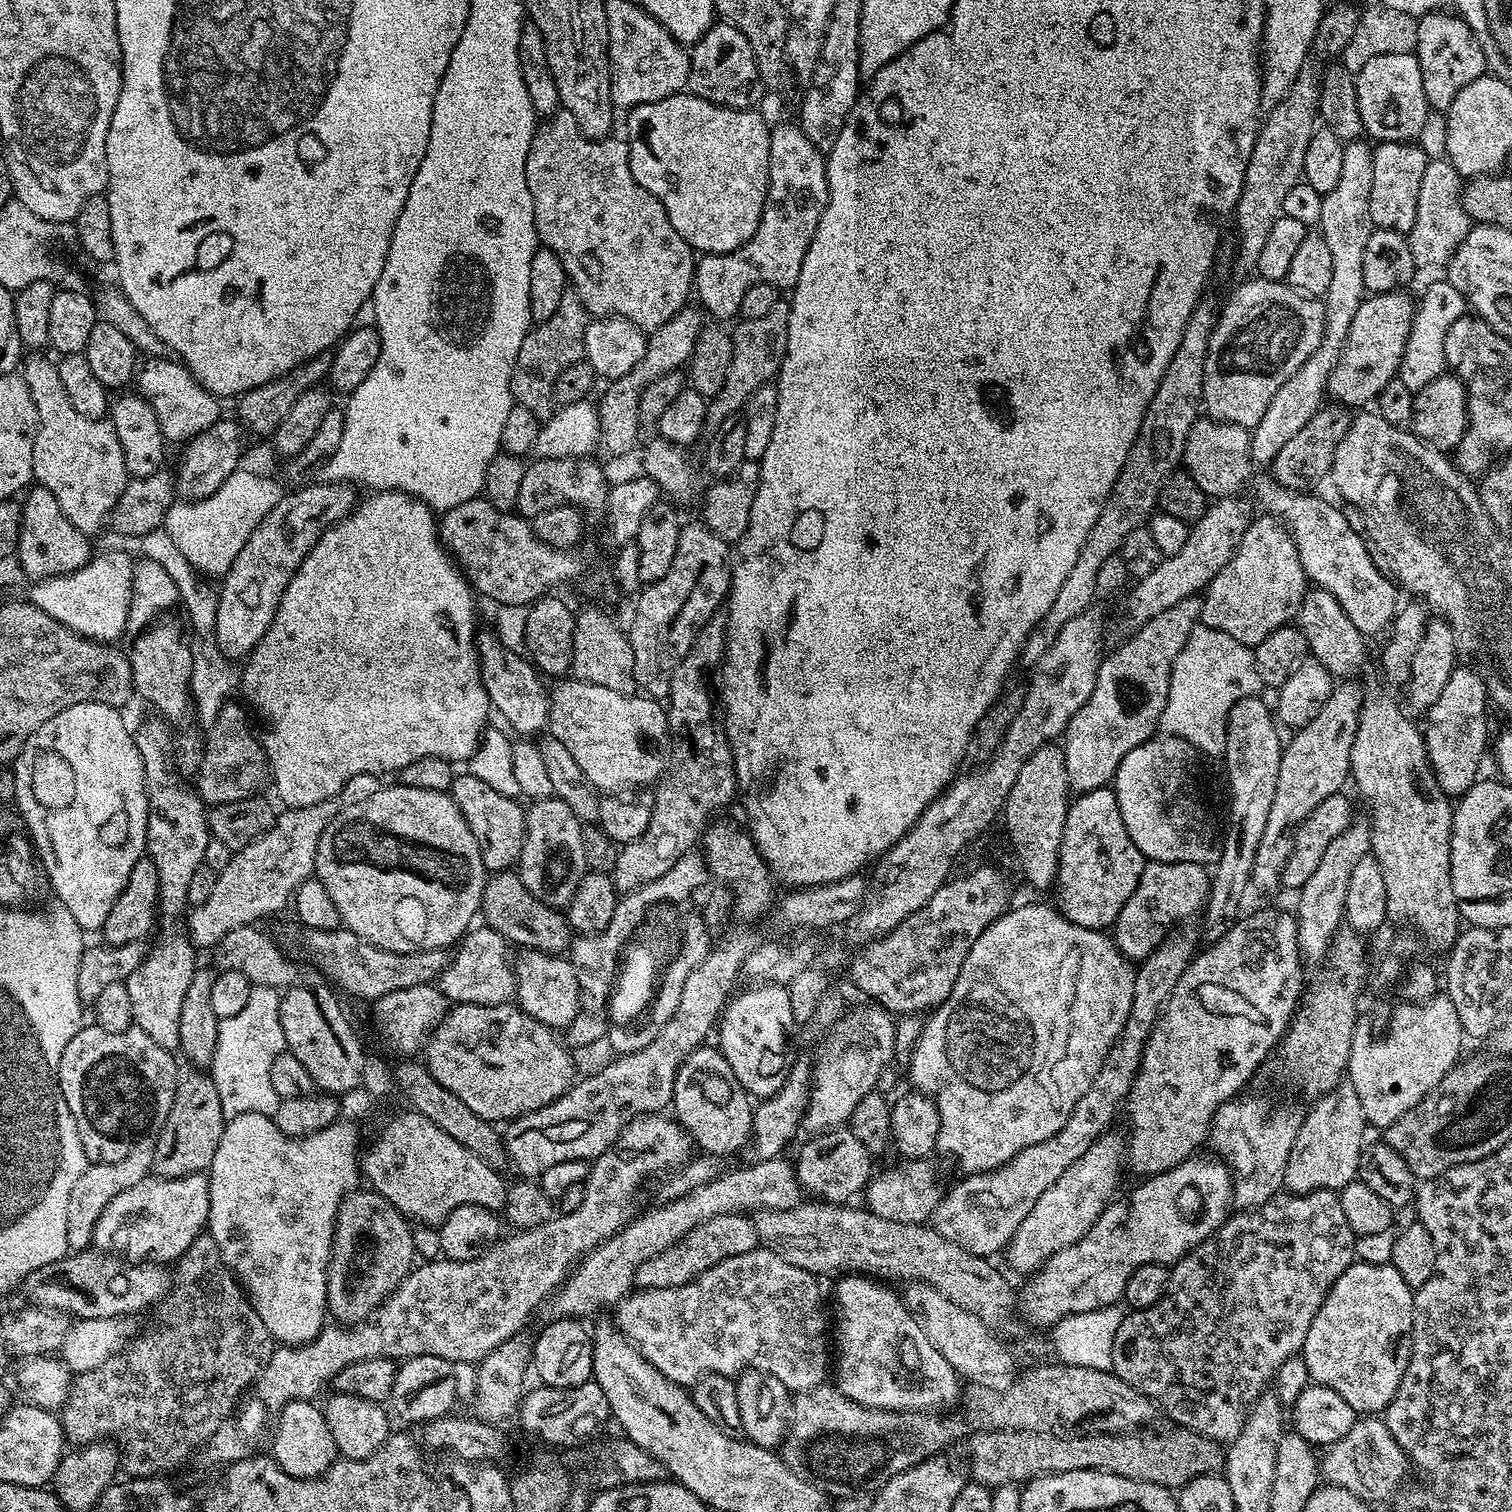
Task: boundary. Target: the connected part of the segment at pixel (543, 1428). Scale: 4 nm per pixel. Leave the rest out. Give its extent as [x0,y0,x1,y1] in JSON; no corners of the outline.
[518,1382,610,1448]

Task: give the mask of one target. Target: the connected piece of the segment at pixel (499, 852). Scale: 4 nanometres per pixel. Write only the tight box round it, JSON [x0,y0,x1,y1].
[450,774,525,873]

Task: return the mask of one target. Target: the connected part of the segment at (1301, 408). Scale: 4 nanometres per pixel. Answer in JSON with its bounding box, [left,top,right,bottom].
[1250,138,1374,465]

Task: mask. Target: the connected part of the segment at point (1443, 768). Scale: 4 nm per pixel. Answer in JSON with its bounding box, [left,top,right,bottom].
[1422,666,1490,798]

